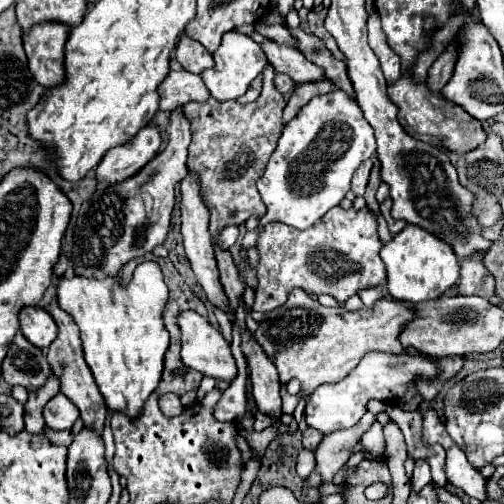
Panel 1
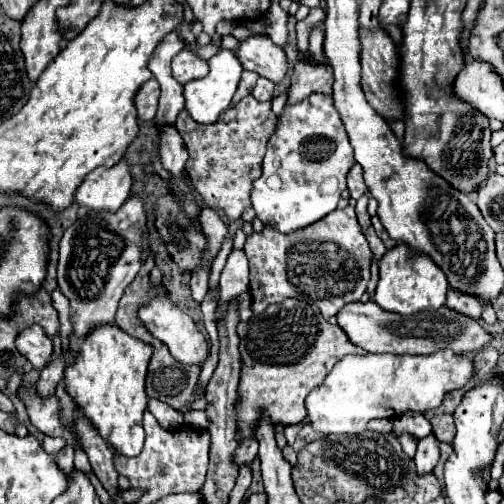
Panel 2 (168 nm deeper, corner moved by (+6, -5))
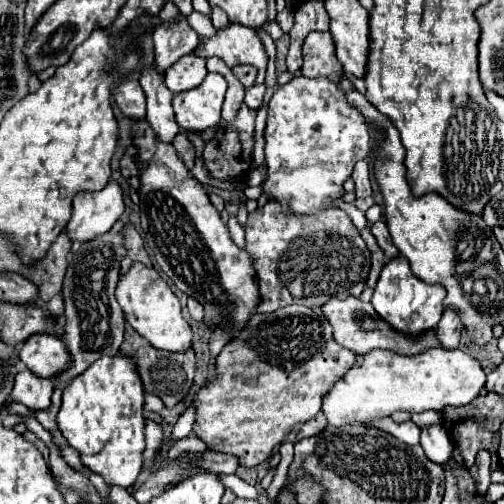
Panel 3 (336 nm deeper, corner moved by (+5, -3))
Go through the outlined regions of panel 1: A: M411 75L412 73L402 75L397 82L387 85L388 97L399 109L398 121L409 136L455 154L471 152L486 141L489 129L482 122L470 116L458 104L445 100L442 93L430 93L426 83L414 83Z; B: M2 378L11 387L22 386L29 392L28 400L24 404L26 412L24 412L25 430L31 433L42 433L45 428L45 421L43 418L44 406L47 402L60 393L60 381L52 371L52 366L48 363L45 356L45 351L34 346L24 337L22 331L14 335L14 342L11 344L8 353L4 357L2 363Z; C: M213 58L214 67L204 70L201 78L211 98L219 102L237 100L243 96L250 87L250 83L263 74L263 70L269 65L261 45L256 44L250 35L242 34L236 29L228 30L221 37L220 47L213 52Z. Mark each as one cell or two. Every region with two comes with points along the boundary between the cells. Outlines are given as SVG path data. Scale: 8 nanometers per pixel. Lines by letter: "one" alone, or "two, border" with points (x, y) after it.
A: one
B: two, border (53, 375), (37, 390), (29, 393)
C: one

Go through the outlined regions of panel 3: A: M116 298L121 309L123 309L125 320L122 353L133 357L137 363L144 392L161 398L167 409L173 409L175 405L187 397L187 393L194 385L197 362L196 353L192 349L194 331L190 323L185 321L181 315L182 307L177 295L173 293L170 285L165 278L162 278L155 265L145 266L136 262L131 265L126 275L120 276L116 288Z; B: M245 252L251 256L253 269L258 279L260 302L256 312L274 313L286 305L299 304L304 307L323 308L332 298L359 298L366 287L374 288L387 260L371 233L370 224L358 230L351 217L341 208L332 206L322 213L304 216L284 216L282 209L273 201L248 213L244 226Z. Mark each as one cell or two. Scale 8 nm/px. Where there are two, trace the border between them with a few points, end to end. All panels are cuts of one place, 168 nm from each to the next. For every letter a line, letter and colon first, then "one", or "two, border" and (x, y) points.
A: two, border (125, 321), (156, 348), (172, 351), (191, 349)
B: two, border (360, 230), (360, 236), (364, 240), (370, 256), (370, 266), (366, 278), (368, 286)

